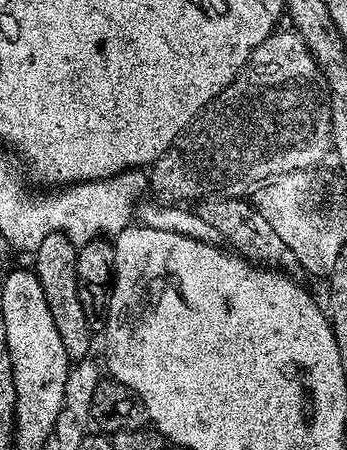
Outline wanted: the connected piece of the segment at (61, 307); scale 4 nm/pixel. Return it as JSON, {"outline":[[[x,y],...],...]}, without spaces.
{"outline":[[[54,233],[45,238],[41,243],[41,247],[35,249],[33,260],[35,260],[33,272],[37,275],[37,279],[41,283],[41,291],[45,291],[45,303],[49,303],[49,312],[53,315],[53,323],[57,323],[57,331],[61,335],[61,343],[65,345],[67,356],[72,362],[82,361],[90,354],[87,352],[91,349],[93,334],[89,323],[85,323],[85,310],[82,309],[81,299],[77,296],[77,271],[75,270],[77,246],[65,234]]]}

